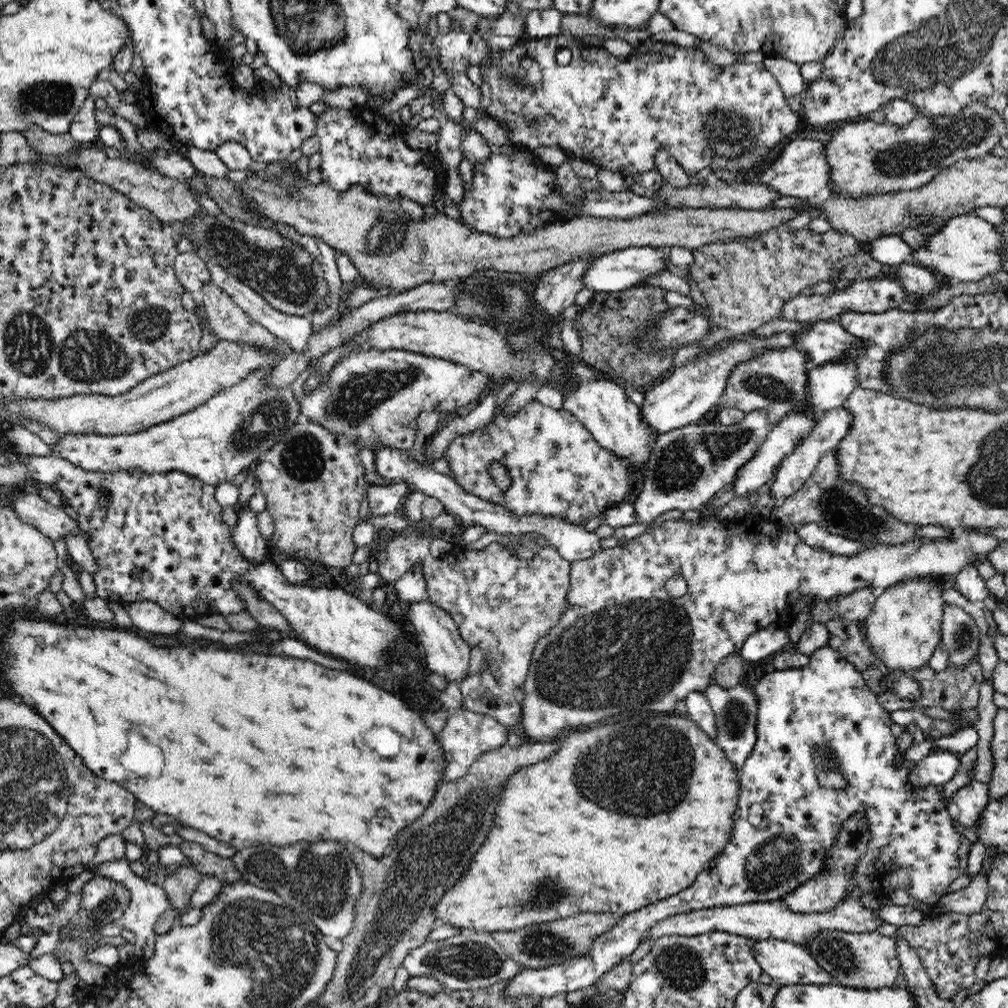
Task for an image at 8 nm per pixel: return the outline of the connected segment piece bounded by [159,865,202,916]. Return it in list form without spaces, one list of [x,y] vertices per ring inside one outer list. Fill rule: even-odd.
[[[180,865],[169,875],[161,877],[159,885],[168,894],[170,908],[179,910],[177,916],[184,914],[190,909],[187,906],[197,884],[200,882],[201,875],[192,865]]]

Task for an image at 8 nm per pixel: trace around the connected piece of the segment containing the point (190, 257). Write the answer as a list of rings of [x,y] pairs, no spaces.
[[[196,252],[178,253],[174,271],[177,272],[177,279],[185,290],[195,295],[199,295],[202,285],[212,279],[206,260]]]

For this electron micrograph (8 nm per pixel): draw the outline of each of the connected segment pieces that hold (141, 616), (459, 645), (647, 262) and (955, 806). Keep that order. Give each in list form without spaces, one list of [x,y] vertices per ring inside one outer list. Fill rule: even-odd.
[[[140,601],[124,604],[132,624],[140,630],[164,636],[180,635],[183,621],[176,615],[164,610],[159,604]]]
[[[427,598],[412,601],[405,606],[405,609],[405,619],[418,634],[418,640],[422,643],[427,671],[448,680],[448,683],[462,683],[470,674],[468,660],[471,647],[461,637],[461,631],[458,630],[457,623],[454,622],[449,611],[442,610],[442,607]]]
[[[628,247],[622,250],[612,251],[601,256],[598,256],[586,270],[583,280],[583,288],[588,288],[592,291],[621,291],[630,287],[640,286],[640,282],[645,281],[654,274],[660,274],[664,270],[668,270],[662,247]]]
[[[972,780],[954,793],[949,802],[949,814],[953,820],[968,828],[982,826],[983,815],[987,812],[989,786]]]

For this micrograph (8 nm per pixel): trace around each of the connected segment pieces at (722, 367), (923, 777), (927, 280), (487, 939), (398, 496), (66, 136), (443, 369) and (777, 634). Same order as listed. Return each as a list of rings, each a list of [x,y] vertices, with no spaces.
[[[784,332],[776,334],[774,338],[766,338],[766,340],[750,338],[746,342],[734,342],[734,340],[730,342],[732,344],[722,352],[716,352],[706,358],[688,359],[682,366],[665,375],[665,379],[658,385],[644,392],[644,402],[641,405],[642,415],[652,427],[656,427],[658,433],[694,424],[706,416],[712,408],[719,407],[718,404],[722,393],[725,393],[729,378],[740,364],[750,362],[772,350],[788,349],[788,346],[794,344],[792,334],[784,334]]]
[[[939,751],[932,753],[926,759],[914,764],[910,772],[910,783],[914,785],[930,786],[930,784],[946,784],[958,772],[961,754]]]
[[[914,263],[897,266],[898,276],[905,288],[915,297],[932,294],[939,290],[938,280],[932,270]]]
[[[463,928],[458,935],[428,941],[420,949],[413,950],[405,959],[403,966],[410,975],[430,975],[448,990],[476,990],[492,986],[506,978],[514,978],[520,972],[521,964],[510,959],[494,935],[476,934],[476,931]]]
[[[392,483],[388,486],[365,484],[365,494],[369,500],[369,508],[375,516],[395,514],[400,500],[407,496],[409,486],[406,483]]]
[[[30,126],[24,130],[23,135],[28,141],[28,145],[37,153],[42,155],[68,154],[74,146],[74,139],[69,132],[52,134],[40,126]]]
[[[364,348],[342,356],[328,376],[328,382],[312,394],[304,394],[299,405],[301,414],[347,440],[358,440],[372,450],[394,448],[408,451],[416,438],[416,418],[422,410],[450,412],[468,406],[480,398],[487,380],[470,378],[472,371],[437,355],[410,350]]]
[[[770,625],[748,637],[745,644],[742,645],[740,655],[750,661],[762,660],[770,654],[776,654],[790,642],[790,637],[784,626]]]

